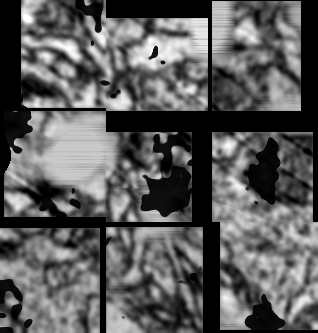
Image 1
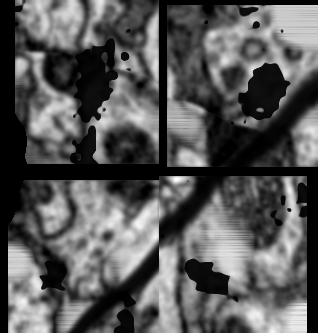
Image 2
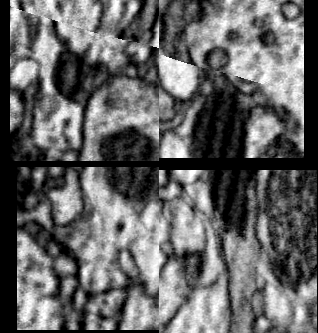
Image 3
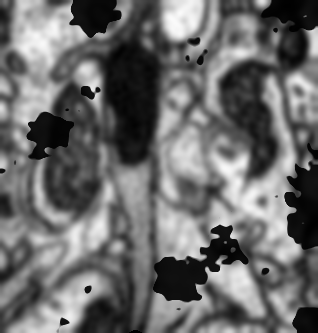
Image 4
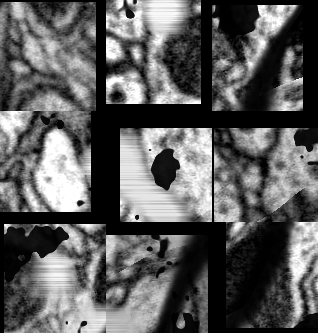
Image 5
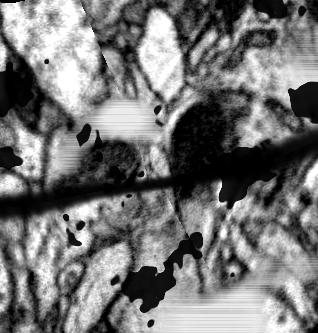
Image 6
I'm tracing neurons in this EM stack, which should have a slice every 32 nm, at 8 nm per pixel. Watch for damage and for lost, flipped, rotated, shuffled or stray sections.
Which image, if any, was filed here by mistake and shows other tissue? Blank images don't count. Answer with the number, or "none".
1

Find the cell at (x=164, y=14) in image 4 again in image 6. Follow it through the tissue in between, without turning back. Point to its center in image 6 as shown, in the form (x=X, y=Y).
(x=162, y=59)

